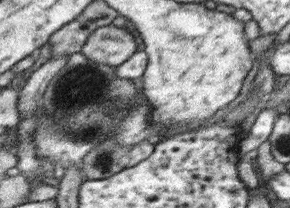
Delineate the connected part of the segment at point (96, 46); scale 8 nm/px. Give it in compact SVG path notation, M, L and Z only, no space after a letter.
M112 24L94 30L81 49L88 59L114 68L137 51L133 32Z

